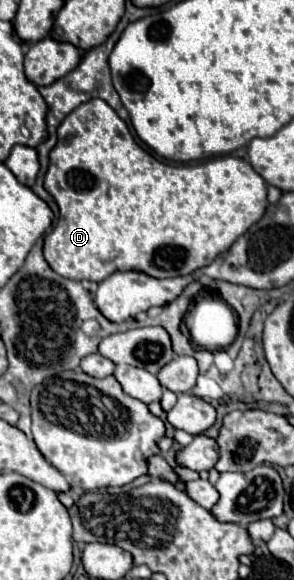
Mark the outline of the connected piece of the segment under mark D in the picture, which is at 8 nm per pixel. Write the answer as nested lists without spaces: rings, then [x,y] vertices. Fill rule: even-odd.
[[[91,99],[83,105],[79,105],[75,111],[71,111],[63,123],[57,129],[57,145],[51,149],[49,153],[49,169],[45,173],[43,185],[47,189],[47,193],[51,193],[51,197],[55,199],[57,207],[59,207],[59,221],[55,225],[55,229],[45,237],[45,245],[43,245],[43,255],[45,261],[49,263],[49,267],[67,277],[67,279],[75,279],[75,281],[103,281],[107,279],[111,273],[115,271],[141,271],[149,277],[157,277],[157,279],[167,279],[167,277],[179,277],[179,275],[187,275],[199,267],[205,267],[207,263],[211,263],[217,255],[221,255],[223,251],[227,251],[235,239],[239,239],[239,235],[243,235],[253,223],[257,223],[267,207],[267,187],[265,181],[259,173],[253,171],[253,167],[237,157],[215,157],[203,163],[193,163],[193,165],[167,165],[161,163],[159,159],[155,159],[153,155],[149,155],[145,149],[141,149],[127,123],[123,119],[117,117],[117,113],[103,101],[103,99]]]

